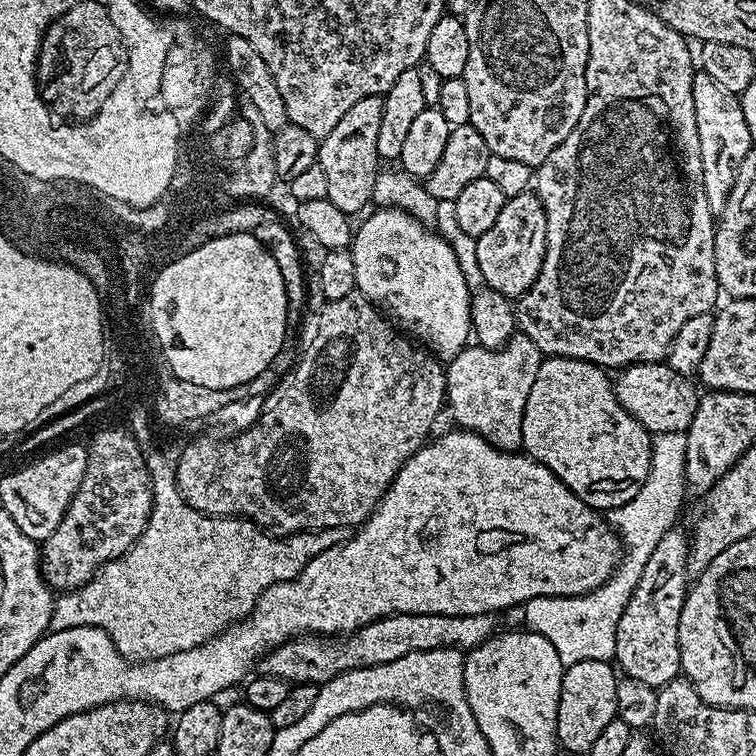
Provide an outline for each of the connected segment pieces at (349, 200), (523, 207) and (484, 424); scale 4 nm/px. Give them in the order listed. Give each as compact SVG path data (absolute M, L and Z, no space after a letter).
M379 96L362 98L362 102L350 106L350 110L346 110L346 115L338 121L338 126L334 126L334 130L330 130L330 134L326 134L326 138L319 141L318 163L322 166L322 170L326 170L327 200L334 202L334 206L338 206L338 210L349 214L360 211L360 213L363 213L372 204L372 191L374 190L376 173L381 171L382 168L382 161L378 154L378 125L382 122L383 105L384 101Z
M535 191L507 197L502 214L498 214L498 222L494 222L486 234L475 237L474 244L476 268L487 287L509 298L526 294L526 290L534 286L542 270L542 258L546 254L546 210Z
M523 334L512 335L503 348L463 348L446 364L447 411L452 411L463 431L478 434L503 452L520 452L524 446L522 418L526 414L526 398L530 398L530 386L538 378L541 359L538 346Z

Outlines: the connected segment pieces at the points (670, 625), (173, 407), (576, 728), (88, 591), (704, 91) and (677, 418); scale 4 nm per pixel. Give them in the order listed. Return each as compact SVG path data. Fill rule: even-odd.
M674 526L662 542L654 546L654 554L650 554L650 562L646 562L646 570L642 570L642 576L630 594L630 602L626 602L626 610L622 610L622 618L618 618L614 660L619 671L657 690L681 675L678 618L690 587L688 541L689 537L685 533L683 536L679 527Z
M276 220L271 223L265 223L255 231L258 242L262 242L262 246L270 254L270 258L274 258L274 262L278 262L278 270L282 270L282 286L286 286L286 334L282 342L282 350L278 350L278 354L274 354L274 362L270 362L270 366L266 366L266 370L262 370L260 378L254 378L250 382L249 387L236 388L231 392L211 392L204 391L192 387L192 384L185 388L181 384L175 387L175 381L168 383L169 390L160 395L159 411L155 416L157 421L169 424L172 428L180 428L183 424L192 424L195 420L204 420L207 416L212 416L215 412L223 410L227 404L236 404L240 400L248 400L252 396L259 397L261 394L267 394L280 383L280 379L287 372L291 372L298 359L298 341L302 336L302 328L300 332L300 319L304 316L304 303L308 300L308 288L304 285L304 260L300 257L300 248L296 245L296 240L292 237L290 229L284 225L284 222Z
M609 661L574 662L567 665L562 678L562 690L558 698L556 739L559 747L568 752L587 754L590 746L602 735L602 730L617 719L618 672Z
M148 452L146 456L148 466L148 476L152 479L152 513L148 519L148 525L130 546L130 550L125 556L119 556L117 560L111 560L103 564L100 569L74 592L59 593L52 601L52 623L51 631L66 630L74 626L94 626L106 630L112 637L114 646L129 662L139 662L141 660L157 660L170 654L178 654L186 650L194 650L199 644L204 644L208 640L213 640L220 633L225 632L232 624L237 624L240 620L245 620L254 610L261 594L268 588L280 582L294 579L302 569L322 550L326 550L335 544L343 544L346 539L345 529L325 528L322 532L296 532L293 536L274 536L264 531L258 525L238 516L207 516L205 512L194 510L181 498L179 490L176 489L176 456L168 452Z
M703 70L693 71L692 89L694 90L694 118L698 126L698 146L702 149L702 186L706 190L706 202L713 214L718 214L726 206L726 198L736 181L736 171L746 154L754 147L754 138L750 134L750 126L746 126L746 114L742 114L742 106L737 93L726 90L726 86L718 86L710 74Z
M667 362L658 364L632 364L619 369L614 380L616 397L630 415L638 418L646 431L687 432L700 401L697 385L687 376L678 374ZM696 387L696 388L695 388Z

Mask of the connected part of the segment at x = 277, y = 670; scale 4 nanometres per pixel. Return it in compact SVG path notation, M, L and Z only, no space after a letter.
M394 614L393 616L383 616L366 626L362 626L357 632L335 638L321 638L316 634L293 636L292 639L285 641L284 644L279 644L272 649L267 656L260 660L258 668L261 673L287 680L289 685L314 684L319 686L346 670L382 666L386 662L394 662L394 658L406 658L406 654L414 654L422 650L438 650L439 648L471 650L478 647L482 641L487 640L489 636L497 631L496 620L497 617L492 614L470 614L469 616Z

